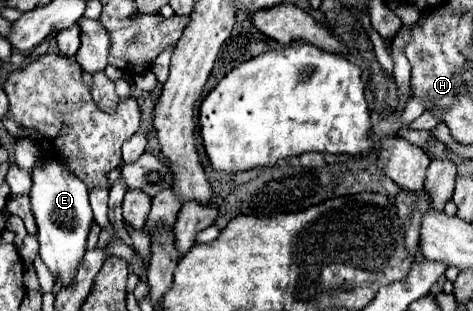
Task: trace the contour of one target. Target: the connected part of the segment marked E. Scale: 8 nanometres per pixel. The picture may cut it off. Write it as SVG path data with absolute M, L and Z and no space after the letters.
M40 154L32 170L32 188L28 192L28 198L38 226L36 236L40 242L40 258L56 274L56 278L62 280L64 286L68 286L74 280L76 268L86 252L86 238L92 224L88 188L82 180L68 172L58 158Z

